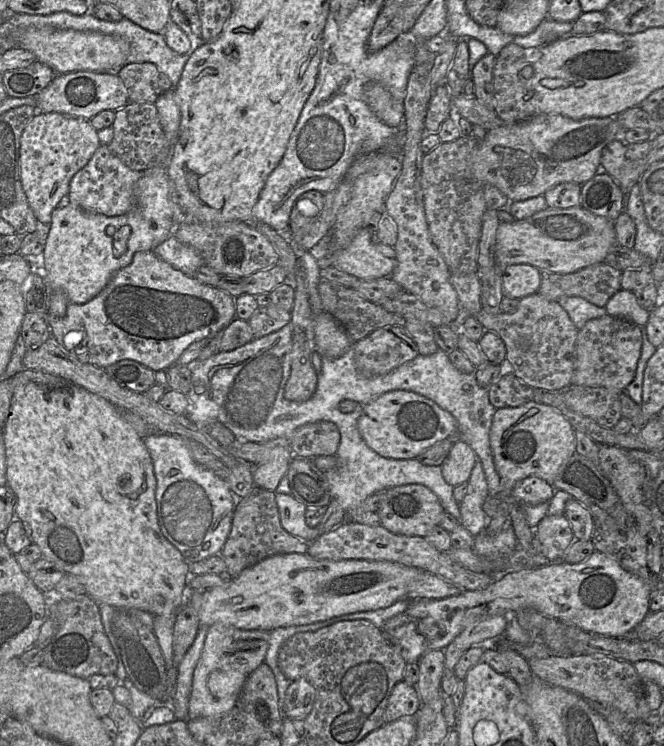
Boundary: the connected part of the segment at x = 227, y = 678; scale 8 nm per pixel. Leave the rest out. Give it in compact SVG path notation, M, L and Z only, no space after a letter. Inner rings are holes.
M215 623L208 628L202 653L193 673L188 720L220 718L234 707L249 674L265 661L269 635L268 631L241 630L222 623Z

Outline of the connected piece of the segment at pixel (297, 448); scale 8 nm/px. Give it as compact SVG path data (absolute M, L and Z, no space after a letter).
M329 421L302 425L288 438L291 452L299 458L336 455L339 443L339 429Z

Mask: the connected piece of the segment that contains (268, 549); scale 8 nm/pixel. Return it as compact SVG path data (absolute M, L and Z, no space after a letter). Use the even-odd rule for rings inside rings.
M255 486L251 492L236 501L232 526L220 555L226 564L226 575L238 576L265 558L288 553L307 553L309 544L288 533L280 523L276 492Z

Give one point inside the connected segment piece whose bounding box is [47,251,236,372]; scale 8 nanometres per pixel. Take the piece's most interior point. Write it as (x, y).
(150, 312)

